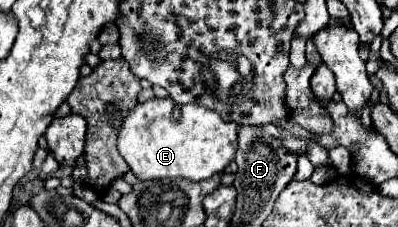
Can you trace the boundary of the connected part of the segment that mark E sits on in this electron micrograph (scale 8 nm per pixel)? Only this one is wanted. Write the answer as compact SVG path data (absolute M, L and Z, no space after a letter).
M153 97L137 103L135 109L123 117L117 149L139 181L175 177L203 181L215 173L223 173L235 159L237 123L227 123L213 109L201 105L177 105L171 97Z

